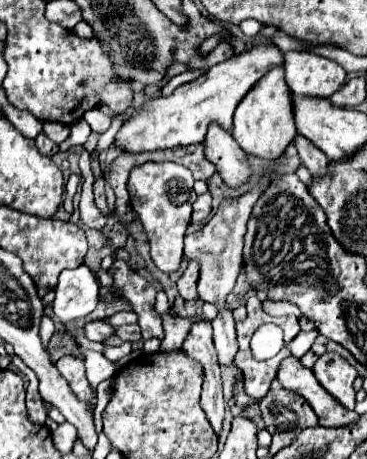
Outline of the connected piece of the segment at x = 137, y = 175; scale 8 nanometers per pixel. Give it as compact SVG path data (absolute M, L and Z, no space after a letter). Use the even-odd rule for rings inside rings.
M143 163L135 167L127 183L131 207L147 233L153 263L167 275L179 269L183 257L183 235L189 225L191 205L197 197L193 191L193 175L179 163Z

